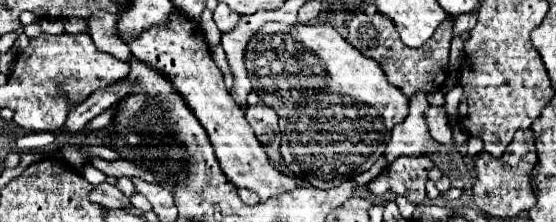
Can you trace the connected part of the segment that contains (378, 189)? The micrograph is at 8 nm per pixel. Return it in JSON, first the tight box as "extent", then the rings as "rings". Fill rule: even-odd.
{"extent":[367,157,435,203],"rings":[[[397,157],[391,167],[379,175],[375,181],[371,181],[367,187],[373,195],[385,195],[395,193],[407,197],[411,203],[423,203],[425,201],[425,183],[427,173],[435,167],[431,157]]]}

